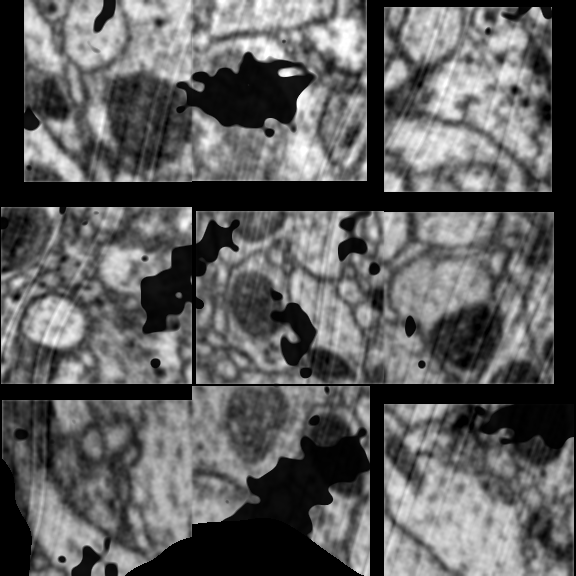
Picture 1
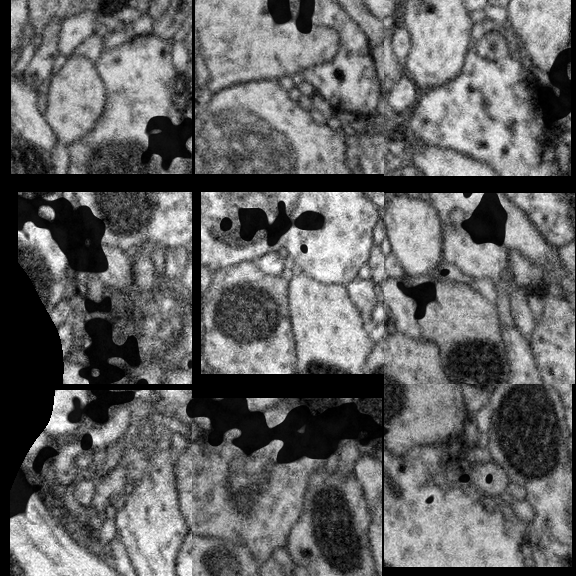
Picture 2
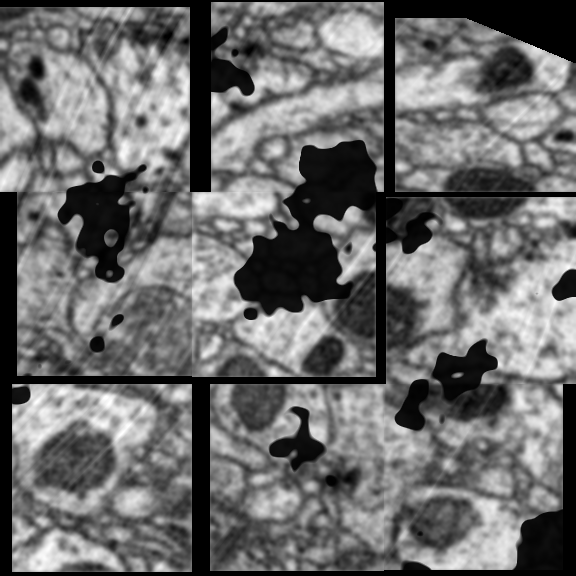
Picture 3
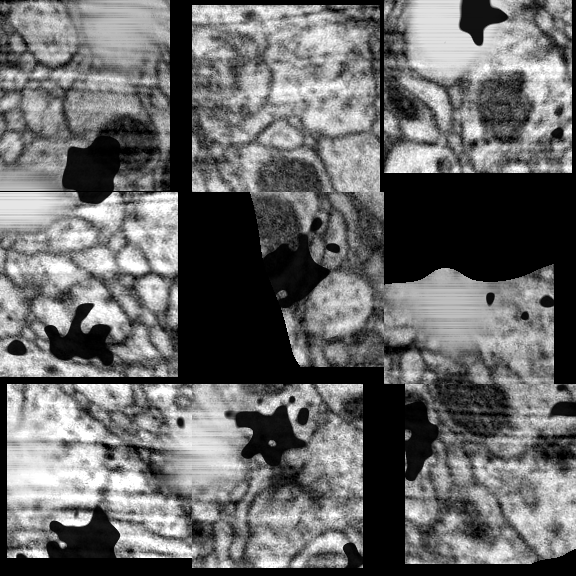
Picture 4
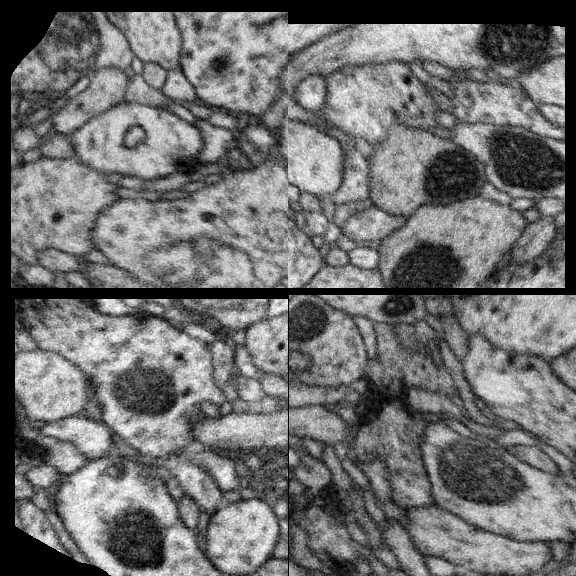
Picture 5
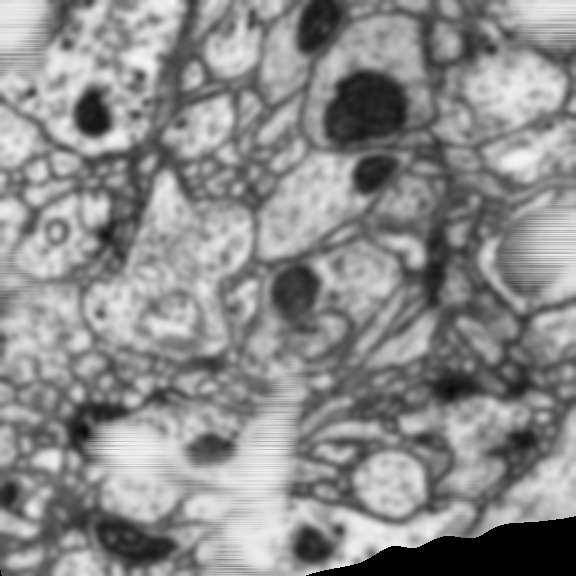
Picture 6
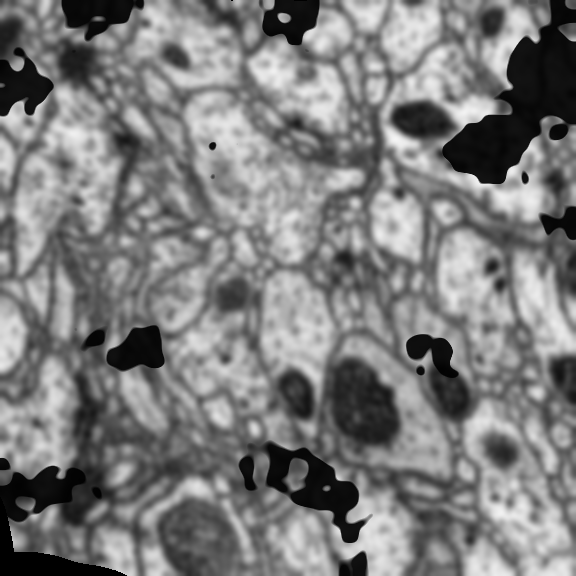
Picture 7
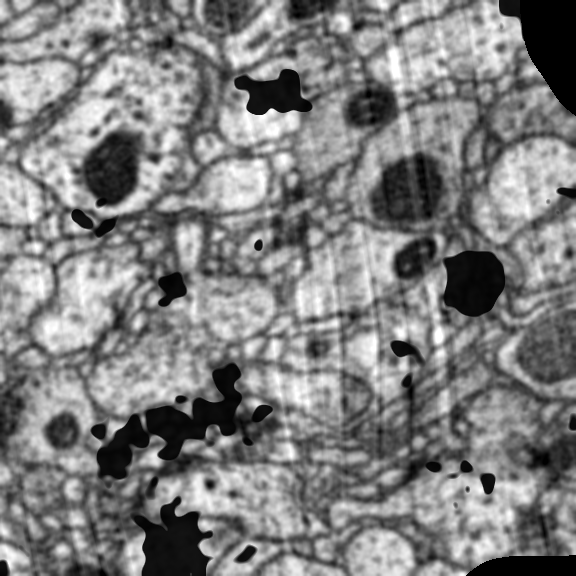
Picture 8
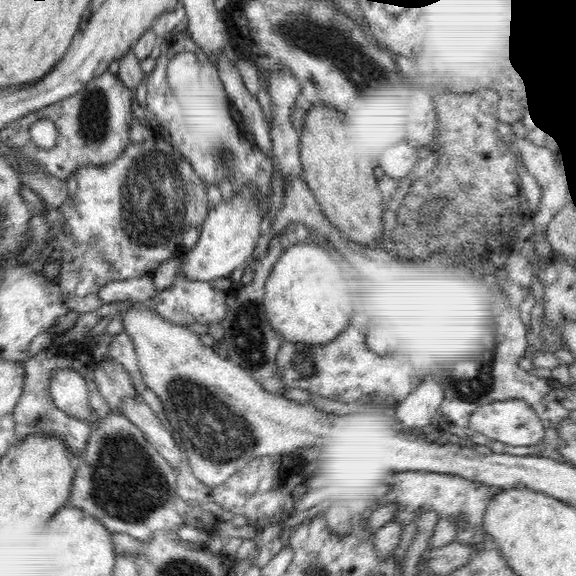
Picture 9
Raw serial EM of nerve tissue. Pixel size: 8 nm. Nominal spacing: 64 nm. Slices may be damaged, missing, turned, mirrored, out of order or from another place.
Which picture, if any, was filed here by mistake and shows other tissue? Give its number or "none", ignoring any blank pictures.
9

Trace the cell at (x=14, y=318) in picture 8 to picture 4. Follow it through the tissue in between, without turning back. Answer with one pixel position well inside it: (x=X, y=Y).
(x=67, y=236)

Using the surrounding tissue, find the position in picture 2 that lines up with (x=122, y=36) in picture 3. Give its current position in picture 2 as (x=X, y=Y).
(x=515, y=60)

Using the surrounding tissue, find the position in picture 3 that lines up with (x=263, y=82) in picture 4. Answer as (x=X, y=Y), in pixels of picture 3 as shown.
(x=188, y=312)

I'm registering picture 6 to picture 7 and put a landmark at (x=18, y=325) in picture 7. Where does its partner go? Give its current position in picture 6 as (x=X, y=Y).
(x=374, y=463)

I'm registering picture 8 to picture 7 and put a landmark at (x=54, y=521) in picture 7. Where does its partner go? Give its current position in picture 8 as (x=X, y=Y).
(x=552, y=475)

